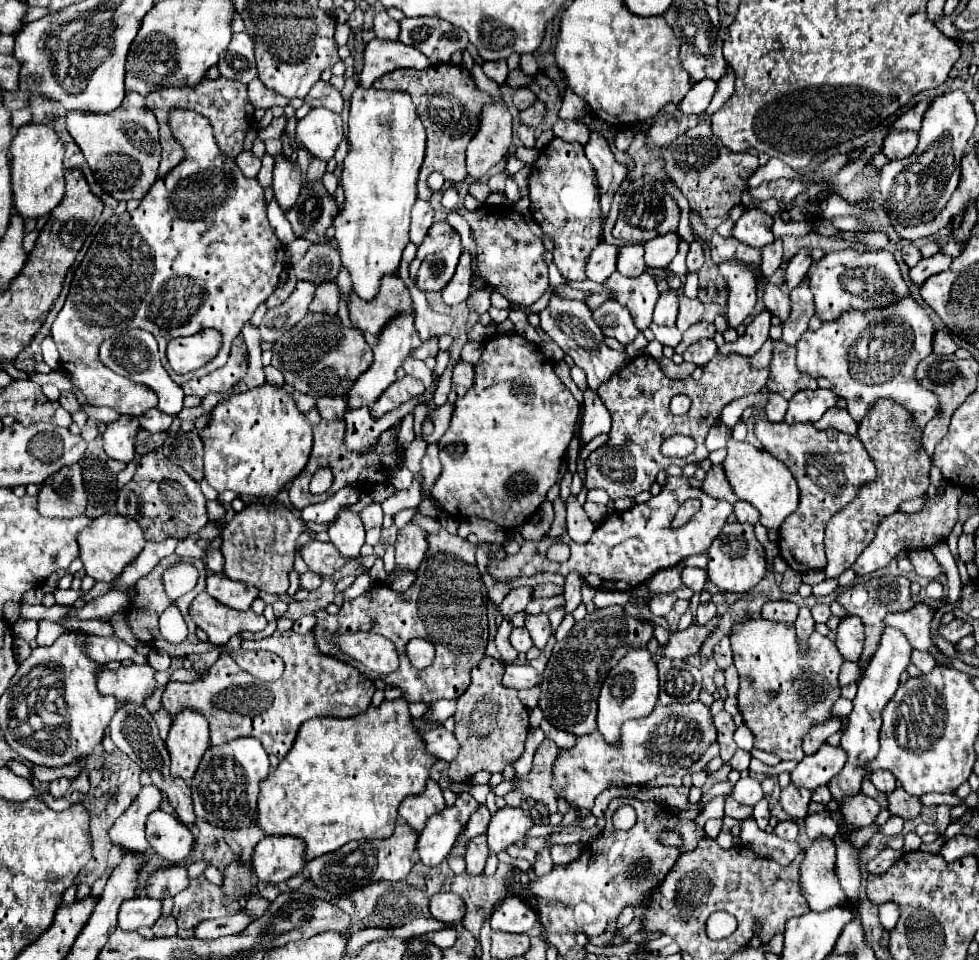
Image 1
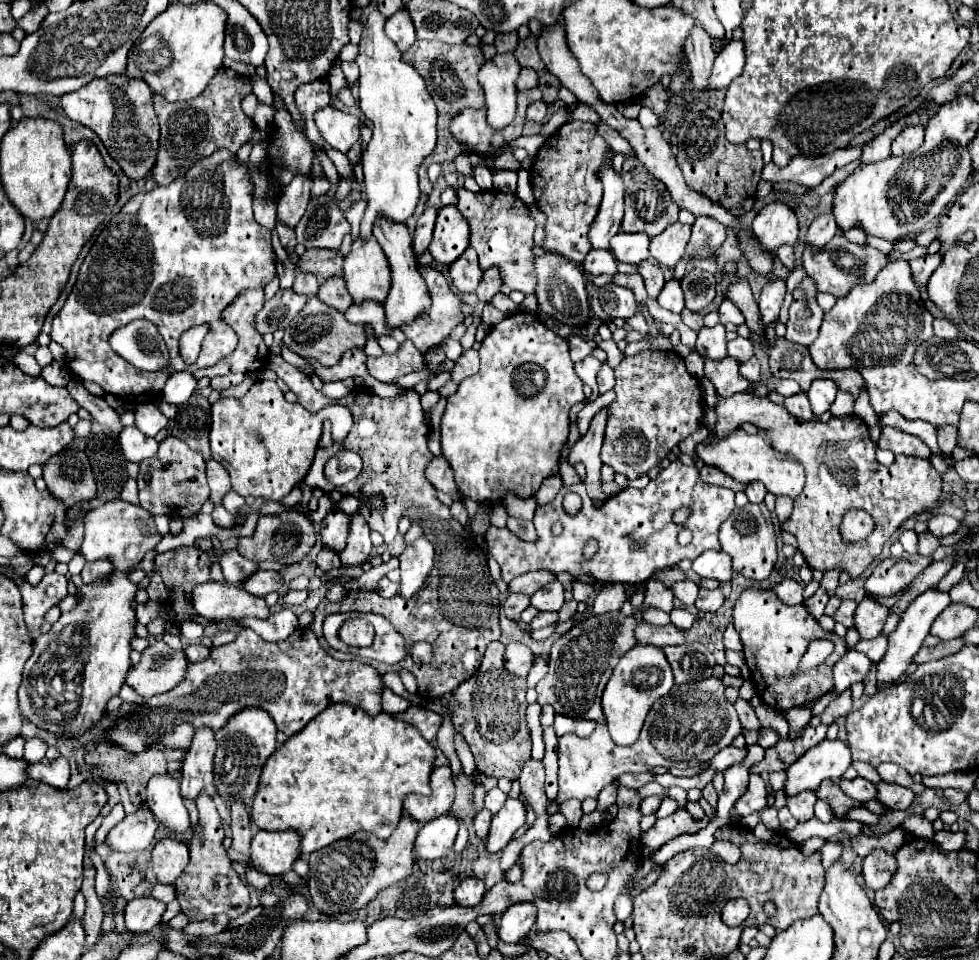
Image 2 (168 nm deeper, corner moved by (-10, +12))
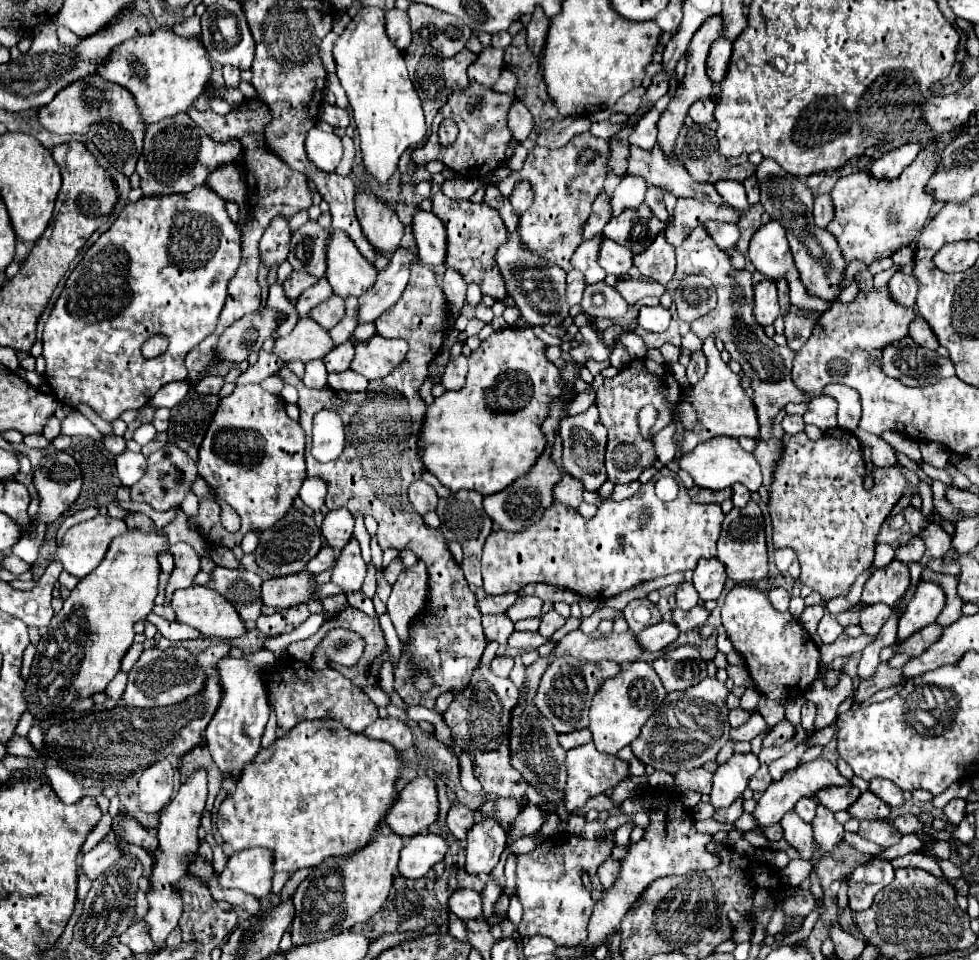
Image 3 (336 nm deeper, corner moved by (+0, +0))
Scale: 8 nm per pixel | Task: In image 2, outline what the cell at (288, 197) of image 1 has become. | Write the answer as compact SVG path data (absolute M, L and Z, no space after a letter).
M298 176L282 190L282 198L278 200L278 218L284 224L296 226L300 222L306 204L310 200L310 188L312 188L312 180Z

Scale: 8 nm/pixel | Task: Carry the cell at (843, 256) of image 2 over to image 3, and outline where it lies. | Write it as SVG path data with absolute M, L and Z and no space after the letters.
M764 158L756 168L756 180L760 184L760 204L770 214L772 220L778 220L782 228L786 230L790 252L794 256L794 266L800 272L800 280L804 282L806 290L812 296L824 298L824 300L836 300L840 294L840 282L844 280L844 268L846 260L842 258L842 252L832 238L828 230L818 230L814 226L812 206L814 206L814 192L806 186L802 178L796 178L782 170L772 158Z

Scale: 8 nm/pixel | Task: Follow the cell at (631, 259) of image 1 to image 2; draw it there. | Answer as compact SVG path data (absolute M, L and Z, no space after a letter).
M618 232L612 240L610 240L610 248L616 254L618 262L624 264L640 264L644 260L650 258L650 250L648 250L650 238L648 234L628 234L628 232Z

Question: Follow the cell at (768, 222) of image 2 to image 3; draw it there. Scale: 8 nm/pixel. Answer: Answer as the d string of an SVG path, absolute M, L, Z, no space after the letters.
M772 220L772 222L768 222L766 226L762 226L762 228L754 234L754 238L752 238L752 242L750 242L750 252L748 252L748 256L750 256L752 264L756 266L756 270L762 272L764 276L774 278L774 280L784 278L784 280L788 282L788 286L790 286L790 302L792 302L794 306L800 306L800 308L804 308L804 310L810 310L810 312L814 312L816 316L822 316L822 314L832 306L832 302L822 302L822 300L810 298L810 294L806 294L806 288L802 286L802 282L800 282L800 278L798 278L798 270L794 270L790 246L788 246L788 242L786 242L786 234L784 234L784 228L780 226L780 222L774 222L774 220Z

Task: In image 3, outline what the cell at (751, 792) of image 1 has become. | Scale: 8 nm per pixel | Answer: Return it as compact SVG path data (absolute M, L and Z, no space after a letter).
M738 798L736 802L732 802L728 808L722 808L722 810L716 810L714 812L714 820L718 820L718 822L724 822L724 824L734 824L740 816L742 816L742 798Z

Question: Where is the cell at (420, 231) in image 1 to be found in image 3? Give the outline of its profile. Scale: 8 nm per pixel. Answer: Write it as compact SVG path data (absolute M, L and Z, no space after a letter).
M404 248L396 250L386 270L378 272L374 286L358 298L358 324L374 322L382 312L390 310L398 302L408 284L410 264L416 260L418 258L412 252Z

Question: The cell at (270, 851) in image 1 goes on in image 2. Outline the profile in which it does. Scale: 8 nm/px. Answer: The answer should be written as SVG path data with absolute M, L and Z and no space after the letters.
M331 704L328 706L328 710L322 710L312 722L308 722L308 726L300 732L300 734L294 734L292 738L288 738L270 758L268 762L264 764L264 770L262 770L262 776L260 776L260 790L256 792L254 796L254 802L252 802L252 810L250 810L250 816L252 816L252 822L262 828L254 838L252 838L252 862L256 866L256 870L264 872L264 874L270 874L270 876L276 876L276 874L284 874L288 870L292 870L292 864L300 858L300 852L304 856L312 854L314 850L320 850L340 838L348 838L350 834L358 832L358 830L366 830L366 832L374 832L378 838L388 838L394 828L398 826L400 818L402 818L402 802L404 798L410 794L410 792L418 792L418 794L432 794L430 790L430 774L432 774L432 768L434 768L434 758L436 758L436 752L434 748L422 738L422 734L408 722L402 722L398 718L394 718L394 714L388 714L388 712L380 712L376 716L370 716L368 712L360 710L360 708L354 708L349 704Z

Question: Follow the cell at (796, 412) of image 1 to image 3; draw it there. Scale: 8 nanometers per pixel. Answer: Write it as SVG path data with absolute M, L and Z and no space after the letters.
M822 394L818 398L812 398L808 404L808 410L804 414L804 422L814 424L824 432L830 428L836 428L838 426L836 408L838 408L838 402L832 396Z

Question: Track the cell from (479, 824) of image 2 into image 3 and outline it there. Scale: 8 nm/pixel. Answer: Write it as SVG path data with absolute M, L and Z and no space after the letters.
M452 804L448 810L448 830L458 838L464 840L466 832L474 826L474 812L462 804Z

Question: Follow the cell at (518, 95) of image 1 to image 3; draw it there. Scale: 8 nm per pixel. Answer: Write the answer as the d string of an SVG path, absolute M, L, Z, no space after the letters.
M504 68L502 74L500 74L500 78L498 78L498 82L494 84L494 90L496 90L496 92L508 92L508 94L514 94L516 86L518 86L518 78L516 78L510 70Z

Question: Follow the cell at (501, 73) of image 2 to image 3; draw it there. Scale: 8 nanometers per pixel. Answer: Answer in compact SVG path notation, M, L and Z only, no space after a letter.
M492 46L484 48L478 54L476 62L468 66L470 82L478 82L484 88L492 88L502 72L502 56L504 56L504 50L500 48L492 48Z

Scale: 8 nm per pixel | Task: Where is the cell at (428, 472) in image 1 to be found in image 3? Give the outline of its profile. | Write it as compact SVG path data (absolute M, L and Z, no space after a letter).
M416 480L416 482L410 484L410 488L408 488L408 500L410 500L414 512L420 514L420 516L424 516L426 512L434 510L436 504L438 504L436 490L430 484L426 484L424 480Z

